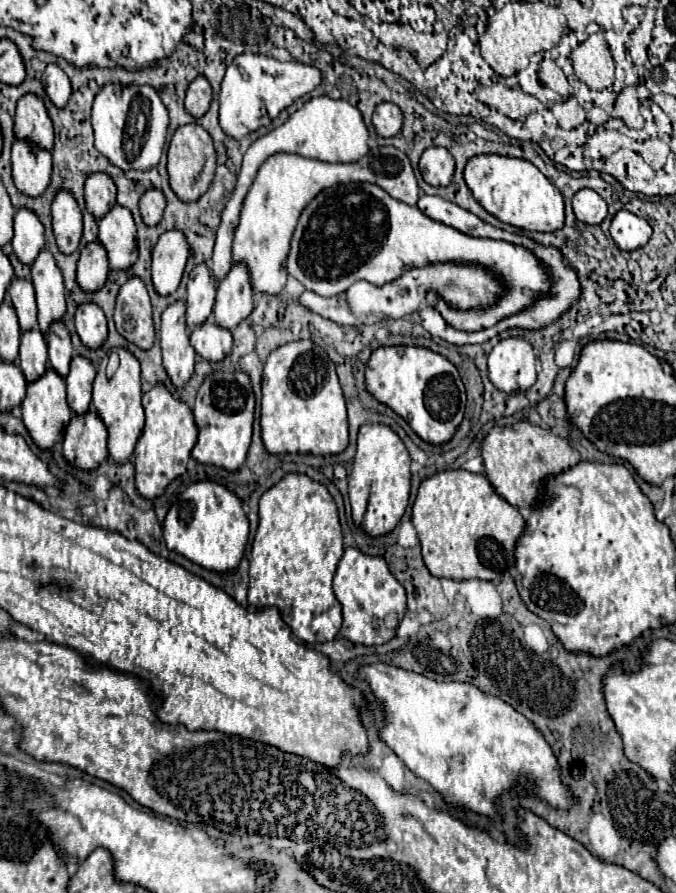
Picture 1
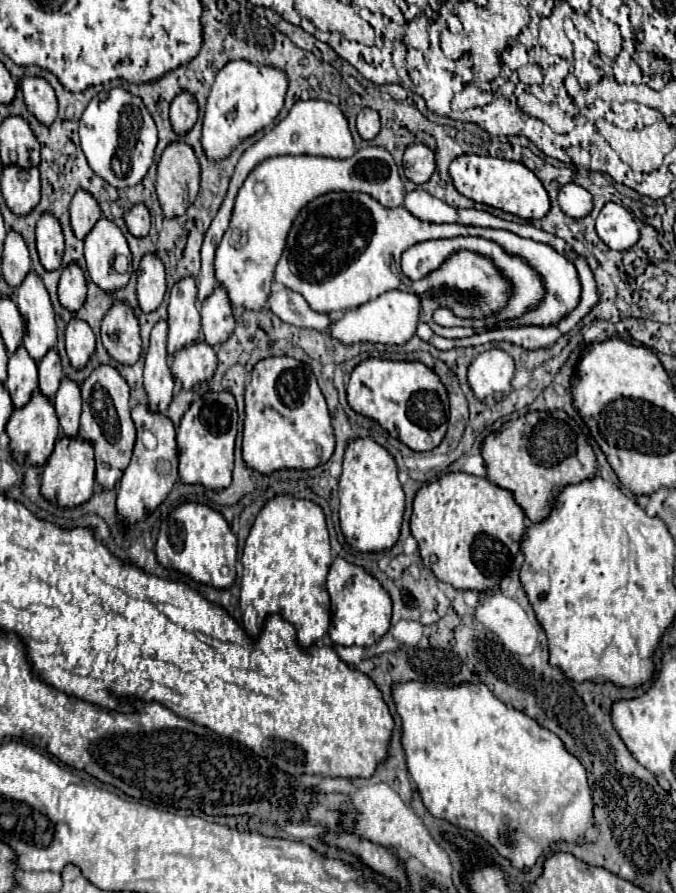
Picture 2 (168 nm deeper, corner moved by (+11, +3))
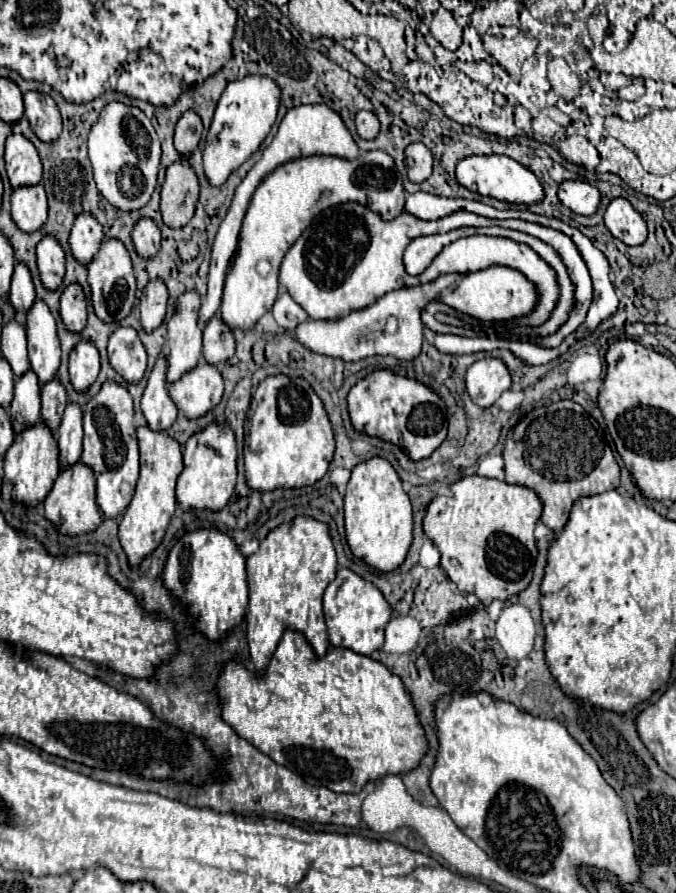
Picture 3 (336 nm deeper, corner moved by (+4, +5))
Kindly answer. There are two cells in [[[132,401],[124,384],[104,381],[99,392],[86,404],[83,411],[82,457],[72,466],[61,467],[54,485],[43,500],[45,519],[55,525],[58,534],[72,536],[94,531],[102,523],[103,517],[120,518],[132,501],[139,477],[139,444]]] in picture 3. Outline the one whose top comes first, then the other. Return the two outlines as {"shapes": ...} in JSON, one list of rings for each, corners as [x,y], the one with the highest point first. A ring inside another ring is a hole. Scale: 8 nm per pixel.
{"shapes":[[[[104,381],[99,392],[91,398],[83,411],[83,451],[80,461],[94,469],[96,474],[96,502],[103,517],[120,518],[132,501],[139,477],[139,444],[134,428],[135,410],[132,396],[124,384]]],[[[79,461],[72,466],[61,467],[54,485],[43,500],[45,519],[56,527],[56,532],[63,535],[80,535],[94,531],[102,523],[103,513],[96,502],[96,474],[94,469]]]]}

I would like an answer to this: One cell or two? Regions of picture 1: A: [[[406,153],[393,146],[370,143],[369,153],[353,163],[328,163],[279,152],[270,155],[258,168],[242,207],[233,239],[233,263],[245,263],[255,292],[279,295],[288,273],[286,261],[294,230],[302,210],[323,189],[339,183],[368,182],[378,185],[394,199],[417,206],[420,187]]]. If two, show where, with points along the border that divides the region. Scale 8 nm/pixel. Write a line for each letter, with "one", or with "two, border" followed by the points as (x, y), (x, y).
A: one

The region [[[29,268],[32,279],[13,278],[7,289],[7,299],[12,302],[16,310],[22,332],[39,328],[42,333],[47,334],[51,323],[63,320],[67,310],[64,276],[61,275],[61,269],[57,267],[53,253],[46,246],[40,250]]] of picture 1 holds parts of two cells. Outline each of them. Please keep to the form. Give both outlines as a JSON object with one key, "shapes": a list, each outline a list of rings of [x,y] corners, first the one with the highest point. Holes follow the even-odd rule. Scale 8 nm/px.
{"shapes":[[[[46,246],[29,268],[36,293],[38,326],[42,333],[47,334],[51,323],[63,320],[67,310],[64,276]]],[[[13,278],[7,289],[7,299],[16,310],[22,332],[39,328],[36,293],[32,280]]]]}

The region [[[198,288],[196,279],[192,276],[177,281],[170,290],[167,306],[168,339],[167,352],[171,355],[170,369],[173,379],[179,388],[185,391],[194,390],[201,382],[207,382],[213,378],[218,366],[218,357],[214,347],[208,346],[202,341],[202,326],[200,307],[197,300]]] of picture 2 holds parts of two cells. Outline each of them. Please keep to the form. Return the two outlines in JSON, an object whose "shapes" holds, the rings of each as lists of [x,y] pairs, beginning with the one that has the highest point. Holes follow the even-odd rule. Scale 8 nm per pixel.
{"shapes":[[[[192,276],[177,281],[170,290],[167,306],[167,352],[171,356],[202,339],[198,288]]],[[[194,341],[177,354],[171,356],[170,369],[179,388],[194,390],[201,382],[213,378],[218,366],[218,357],[214,347],[204,341]]]]}

